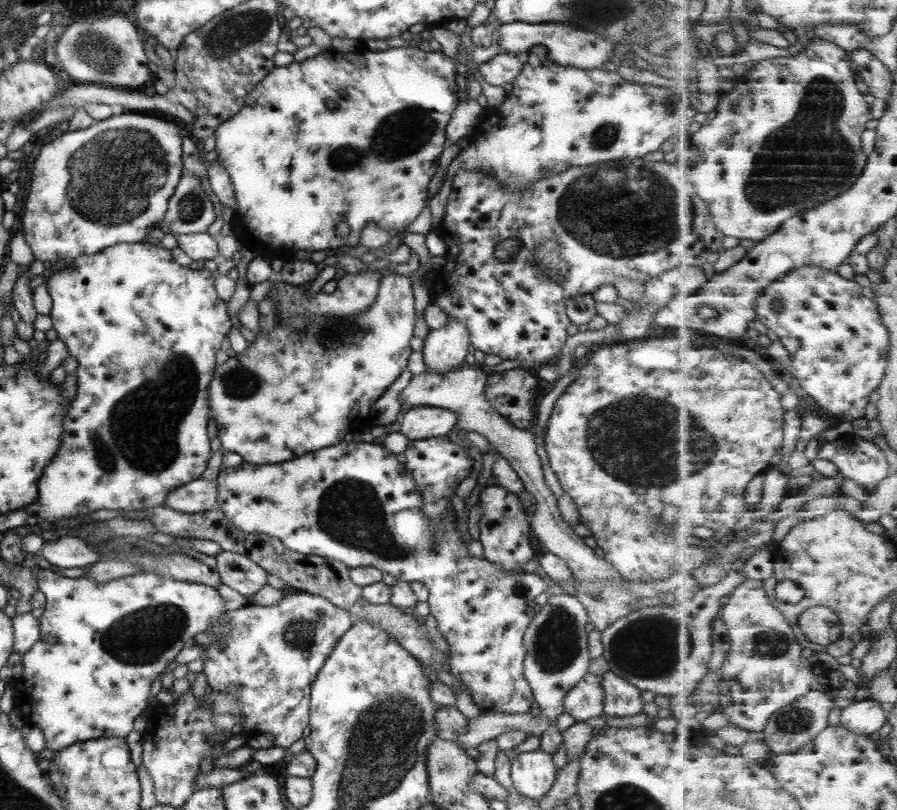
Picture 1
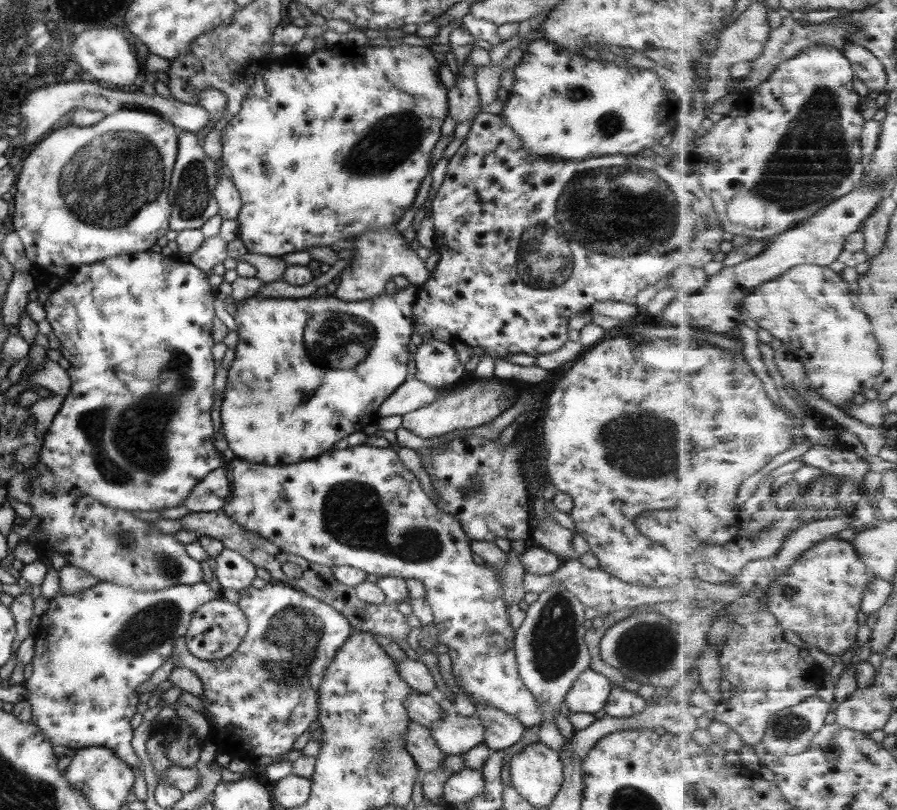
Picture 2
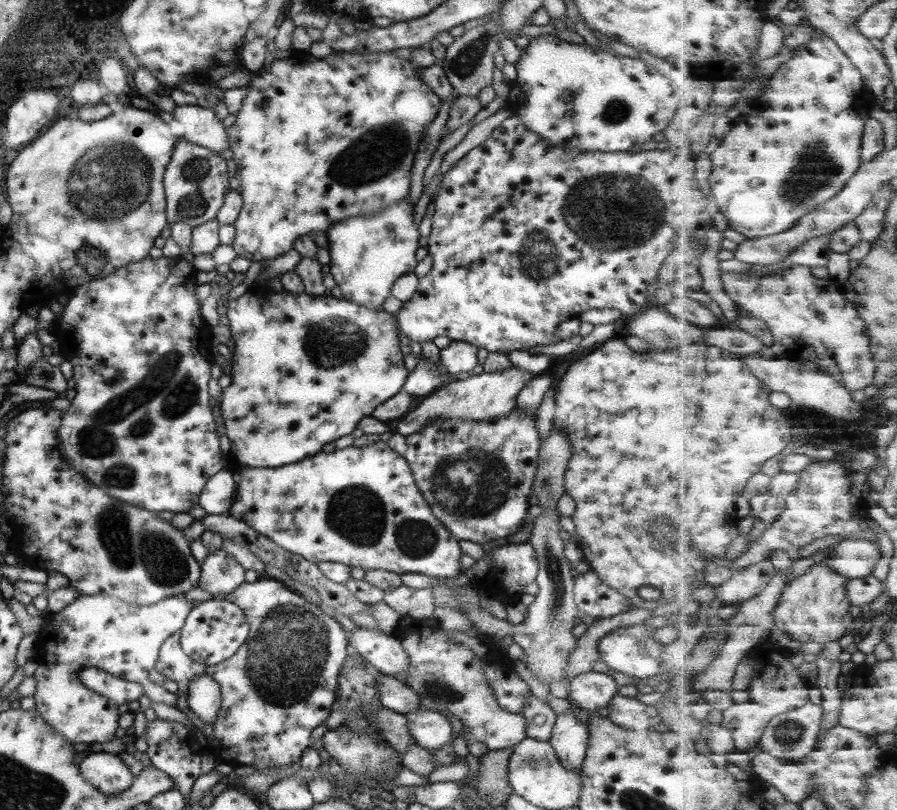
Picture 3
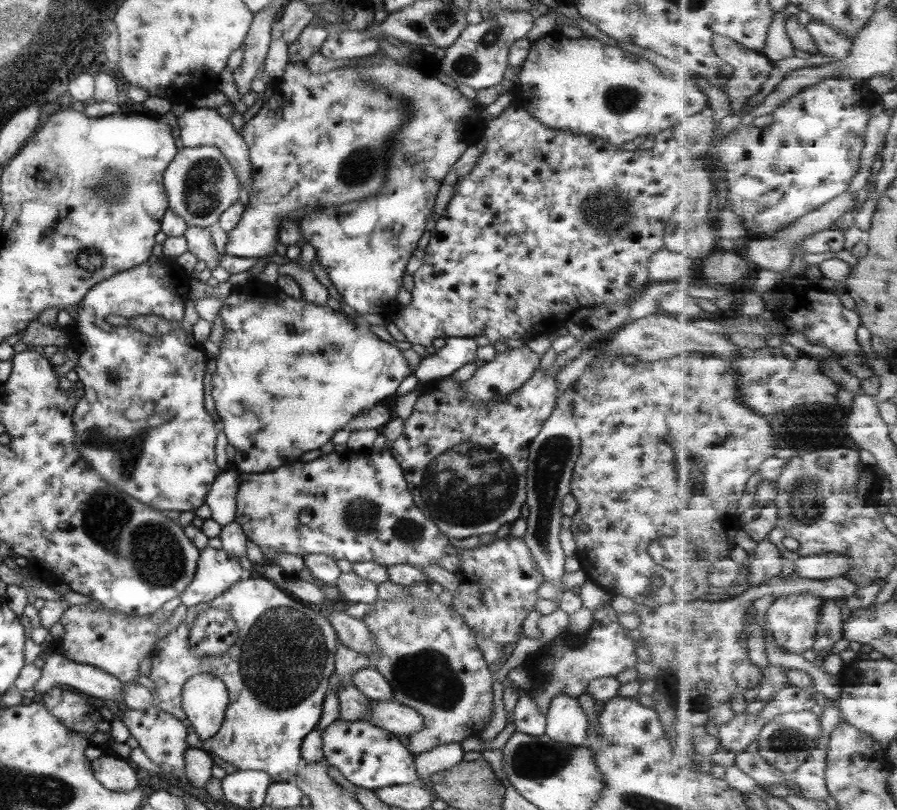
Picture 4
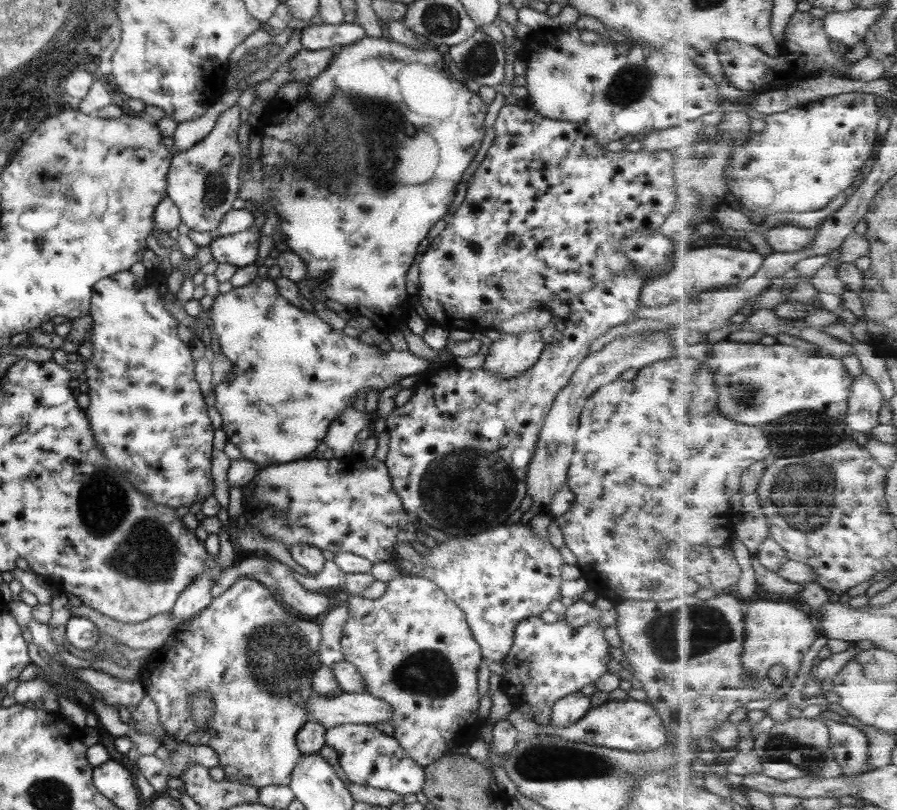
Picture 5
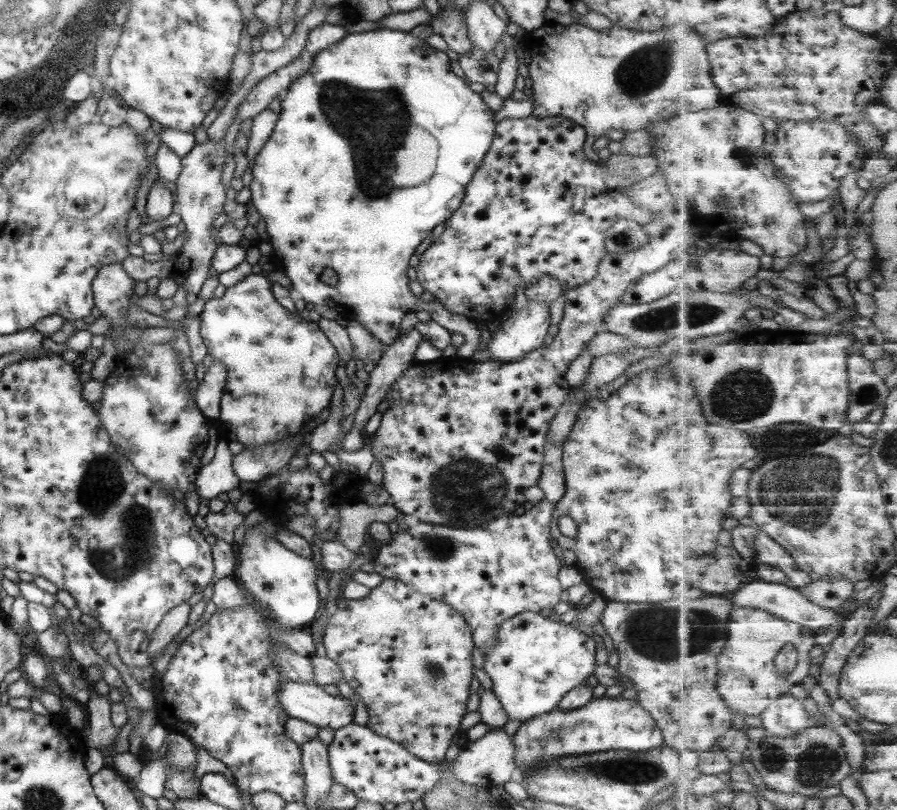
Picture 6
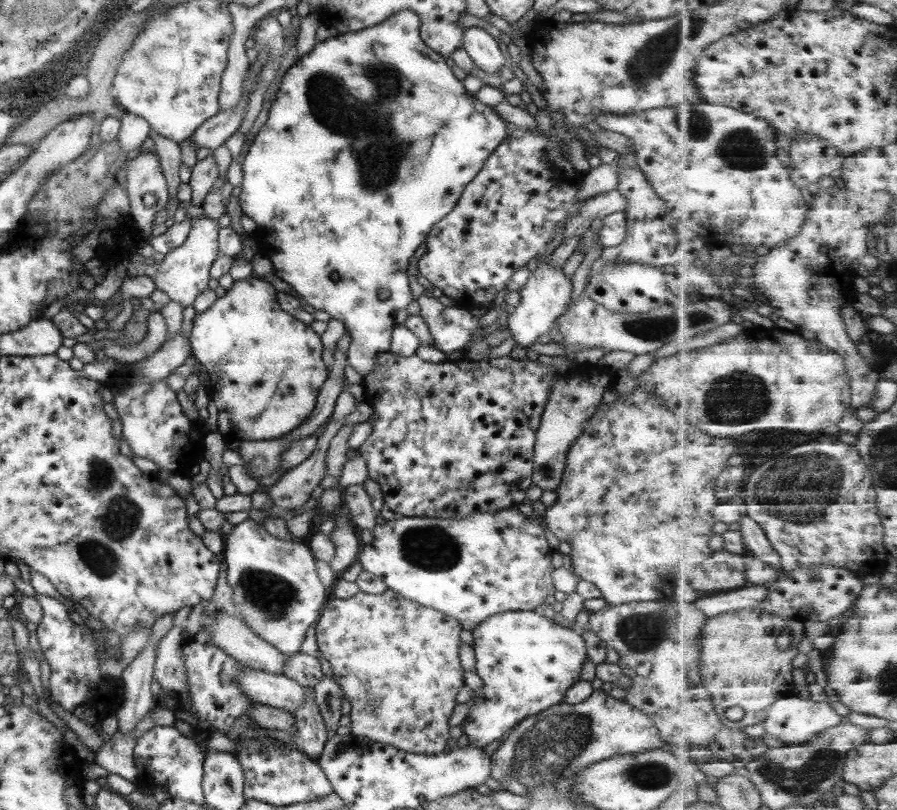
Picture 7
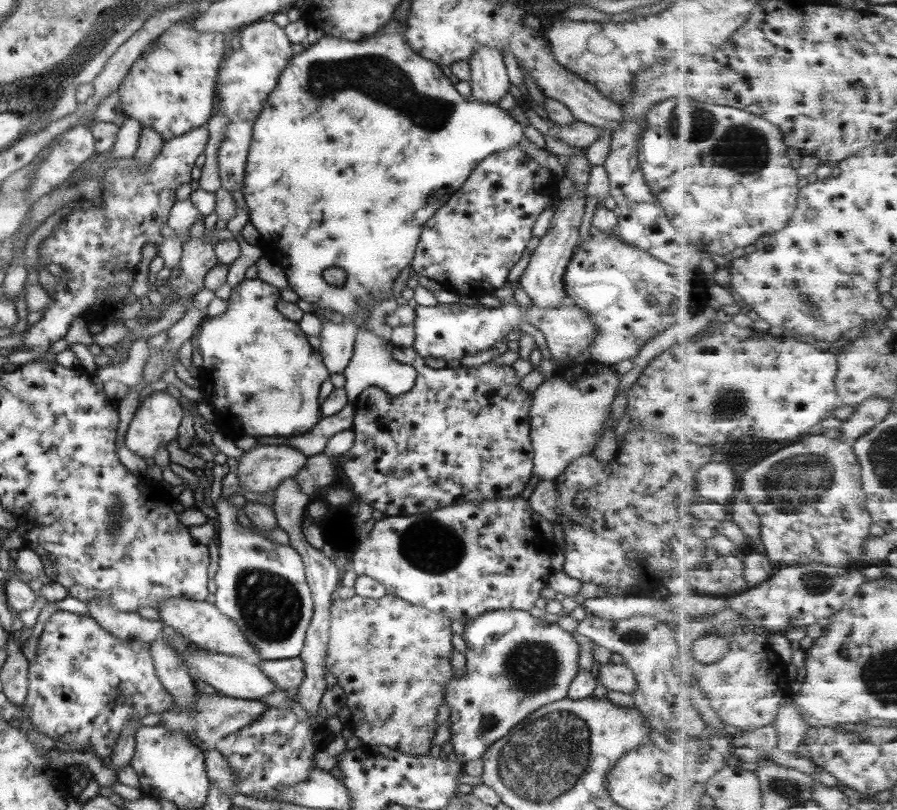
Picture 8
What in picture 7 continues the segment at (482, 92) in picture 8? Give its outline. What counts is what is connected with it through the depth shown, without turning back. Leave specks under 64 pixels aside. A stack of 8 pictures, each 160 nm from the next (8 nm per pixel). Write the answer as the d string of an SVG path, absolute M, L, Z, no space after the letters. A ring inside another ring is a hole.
M472 26L462 34L463 51L471 58L474 68L485 74L499 74L503 65L507 65L495 39L484 29Z

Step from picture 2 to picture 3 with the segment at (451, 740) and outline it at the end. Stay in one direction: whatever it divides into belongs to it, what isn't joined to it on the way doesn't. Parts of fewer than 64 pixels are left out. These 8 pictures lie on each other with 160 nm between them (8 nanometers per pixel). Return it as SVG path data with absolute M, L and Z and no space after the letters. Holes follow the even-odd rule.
M427 709L404 712L406 729L414 744L426 750L435 750L453 740L447 717Z

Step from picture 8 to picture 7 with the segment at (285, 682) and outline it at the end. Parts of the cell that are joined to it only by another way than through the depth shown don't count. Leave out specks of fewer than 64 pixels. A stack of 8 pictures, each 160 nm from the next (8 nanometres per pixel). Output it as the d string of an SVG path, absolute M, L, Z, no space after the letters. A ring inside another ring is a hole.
M292 653L289 655L284 660L281 673L286 678L294 680L297 684L311 688L324 677L318 660L303 653Z

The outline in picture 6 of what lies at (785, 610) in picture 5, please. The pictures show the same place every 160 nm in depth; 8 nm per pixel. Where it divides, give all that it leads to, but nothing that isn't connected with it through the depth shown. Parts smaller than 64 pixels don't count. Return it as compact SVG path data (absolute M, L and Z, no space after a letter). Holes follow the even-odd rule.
M745 606L733 607L730 623L728 624L728 639L720 656L720 671L718 688L721 696L724 697L728 707L734 713L738 712L744 716L762 716L764 711L767 711L774 700L777 700L781 695L790 692L793 685L797 685L809 677L809 670L811 670L811 656L809 652L815 648L815 635L817 631L809 628L798 622L790 620L783 620L779 616L775 616L771 612L767 612L761 608L751 608ZM789 642L795 646L797 650L797 663L794 671L792 671L786 678L781 678L777 674L775 668L775 656L781 652L781 648Z

